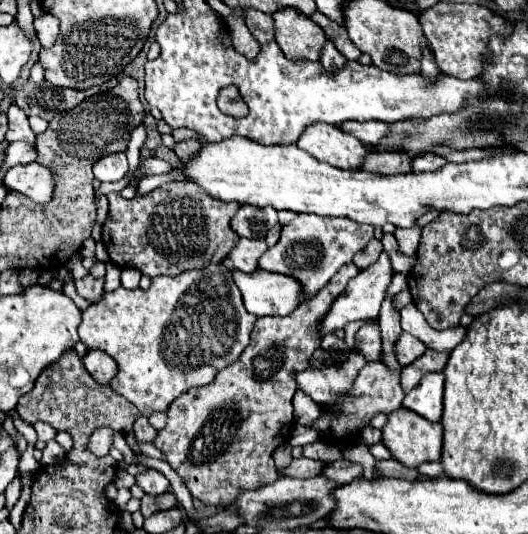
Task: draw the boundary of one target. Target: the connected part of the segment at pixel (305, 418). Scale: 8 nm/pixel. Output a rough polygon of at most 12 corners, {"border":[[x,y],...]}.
{"border":[[303,390],[295,392],[295,422],[311,426],[321,416]]}

